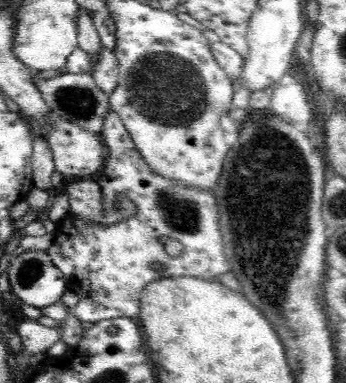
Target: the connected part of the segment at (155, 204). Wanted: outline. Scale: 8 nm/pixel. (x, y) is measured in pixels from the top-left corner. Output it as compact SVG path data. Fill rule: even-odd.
M111 108L104 115L101 134L108 148L108 158L100 170L102 175L97 179L102 187L102 205L106 211L116 210L116 198L123 194L136 205L136 212L116 225L98 226L80 220L68 211L58 224L54 242L47 253L64 275L67 288L79 298L74 307L67 308L67 312L78 321L138 320L140 296L146 284L166 276L195 276L211 280L231 270L222 242L220 211L214 189L183 186L156 174L136 150L120 115ZM160 236L181 242L184 246L182 253L176 257L168 255L158 241ZM154 263L161 263L163 269L154 271L150 267Z

